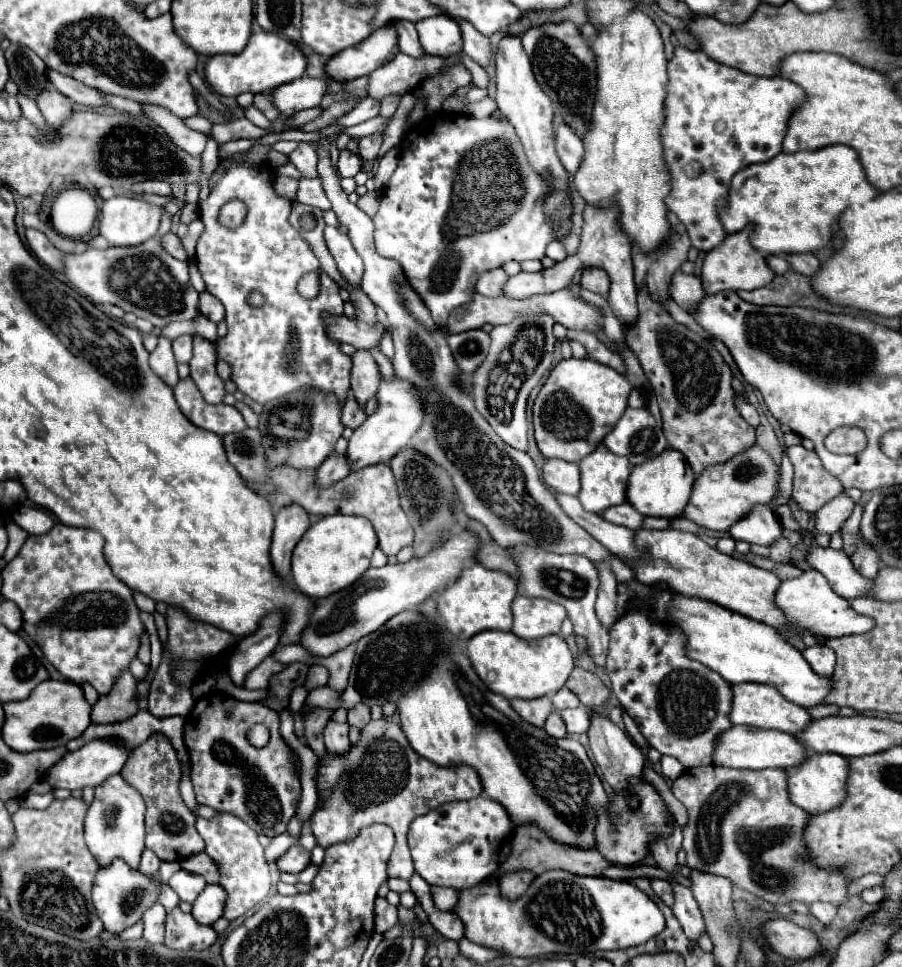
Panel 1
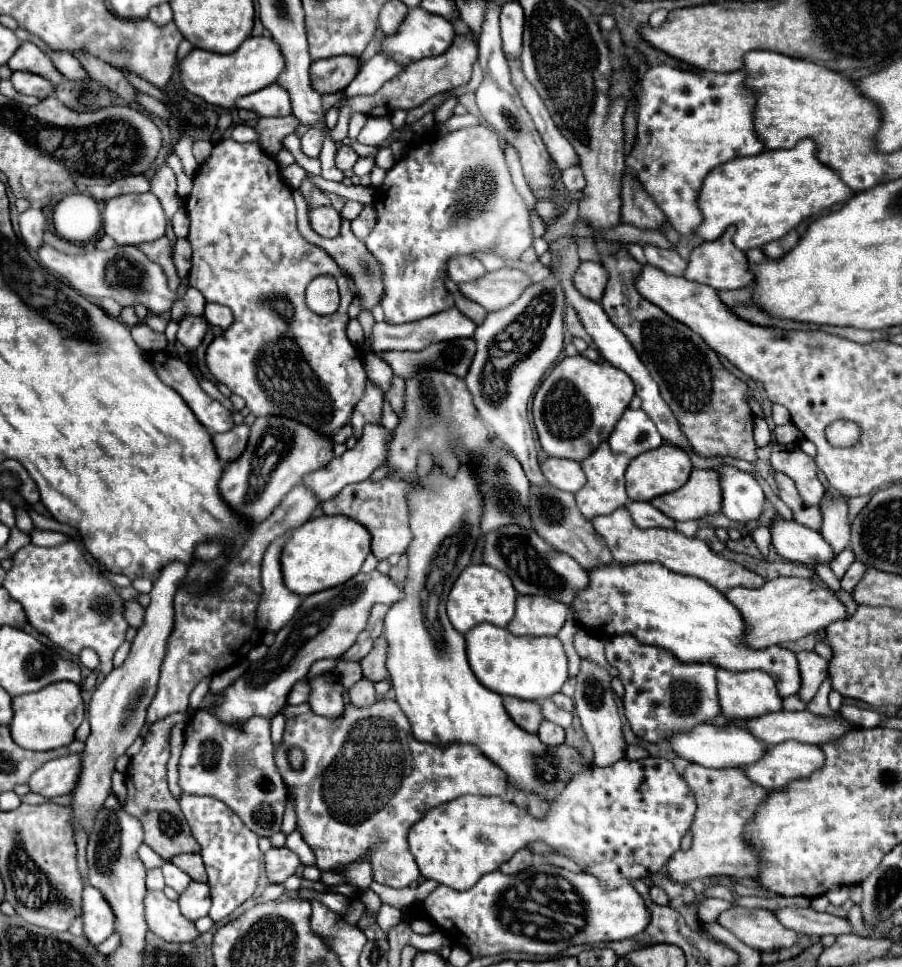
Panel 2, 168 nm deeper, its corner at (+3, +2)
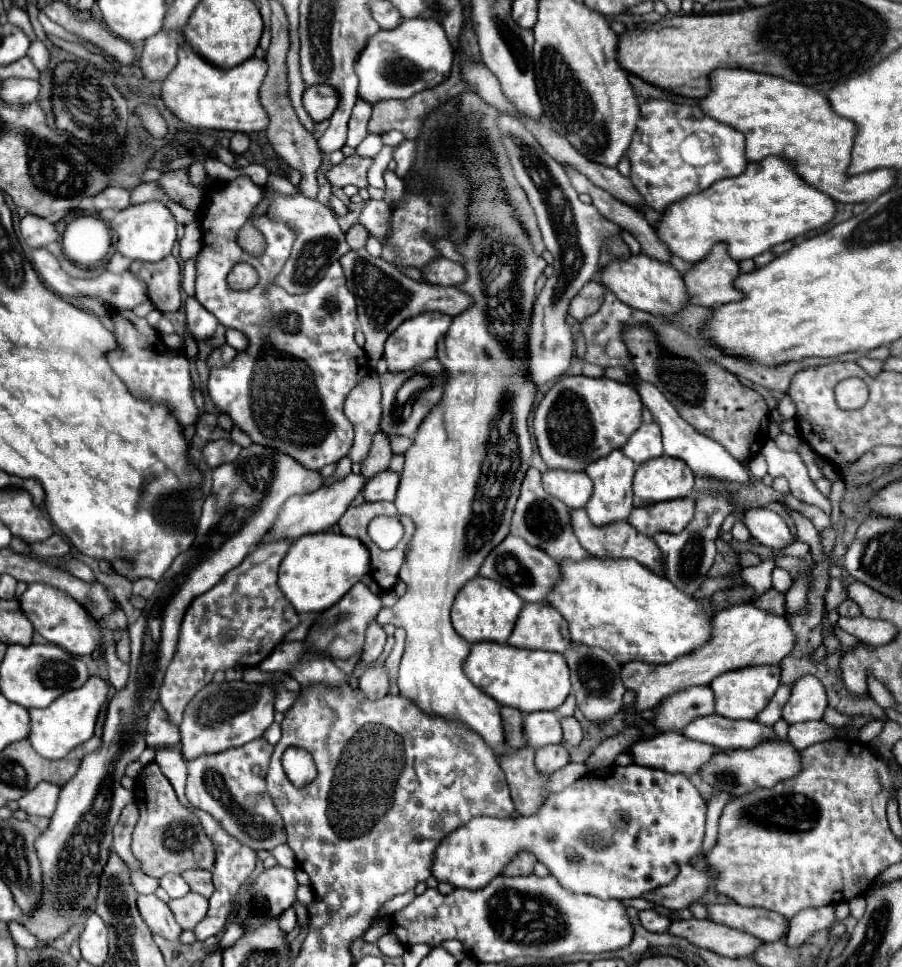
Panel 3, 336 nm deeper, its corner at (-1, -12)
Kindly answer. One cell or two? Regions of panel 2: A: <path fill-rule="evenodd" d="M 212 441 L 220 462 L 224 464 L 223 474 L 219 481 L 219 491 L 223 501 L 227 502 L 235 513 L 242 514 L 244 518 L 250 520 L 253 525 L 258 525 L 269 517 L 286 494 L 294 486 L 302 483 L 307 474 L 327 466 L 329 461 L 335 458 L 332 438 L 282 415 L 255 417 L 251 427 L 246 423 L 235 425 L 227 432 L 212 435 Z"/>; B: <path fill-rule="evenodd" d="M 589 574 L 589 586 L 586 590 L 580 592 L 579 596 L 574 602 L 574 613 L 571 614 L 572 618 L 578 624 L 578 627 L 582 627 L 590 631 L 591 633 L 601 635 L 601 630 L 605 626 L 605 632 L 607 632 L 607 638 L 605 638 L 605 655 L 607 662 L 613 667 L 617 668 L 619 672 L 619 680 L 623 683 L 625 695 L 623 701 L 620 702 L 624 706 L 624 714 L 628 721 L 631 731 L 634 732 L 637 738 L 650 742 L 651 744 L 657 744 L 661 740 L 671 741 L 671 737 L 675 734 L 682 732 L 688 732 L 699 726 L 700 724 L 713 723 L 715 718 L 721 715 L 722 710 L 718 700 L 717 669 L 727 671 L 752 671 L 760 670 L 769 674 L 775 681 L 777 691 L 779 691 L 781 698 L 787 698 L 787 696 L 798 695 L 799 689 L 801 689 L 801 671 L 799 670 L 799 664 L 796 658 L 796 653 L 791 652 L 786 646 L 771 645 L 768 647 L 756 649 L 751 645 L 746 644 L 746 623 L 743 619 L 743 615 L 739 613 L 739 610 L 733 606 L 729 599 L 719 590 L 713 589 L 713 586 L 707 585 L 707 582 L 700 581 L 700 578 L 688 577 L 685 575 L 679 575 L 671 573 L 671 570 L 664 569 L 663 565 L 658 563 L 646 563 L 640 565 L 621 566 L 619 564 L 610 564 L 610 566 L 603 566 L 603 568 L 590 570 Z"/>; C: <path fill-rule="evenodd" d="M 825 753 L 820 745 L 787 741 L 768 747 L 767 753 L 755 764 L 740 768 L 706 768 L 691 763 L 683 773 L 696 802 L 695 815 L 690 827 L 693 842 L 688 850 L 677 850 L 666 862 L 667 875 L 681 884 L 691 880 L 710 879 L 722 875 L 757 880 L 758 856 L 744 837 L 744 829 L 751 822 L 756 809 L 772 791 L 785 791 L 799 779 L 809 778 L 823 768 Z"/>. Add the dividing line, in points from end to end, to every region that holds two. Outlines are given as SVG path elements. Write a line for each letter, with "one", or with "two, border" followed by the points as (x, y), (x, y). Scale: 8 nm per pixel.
A: two, border (250, 427), (246, 447), (242, 453), (233, 461), (224, 465)
B: two, border (607, 637), (629, 632), (643, 643), (665, 647), (682, 661), (706, 662), (716, 669)
C: two, border (742, 767), (744, 772), (753, 781), (769, 792)

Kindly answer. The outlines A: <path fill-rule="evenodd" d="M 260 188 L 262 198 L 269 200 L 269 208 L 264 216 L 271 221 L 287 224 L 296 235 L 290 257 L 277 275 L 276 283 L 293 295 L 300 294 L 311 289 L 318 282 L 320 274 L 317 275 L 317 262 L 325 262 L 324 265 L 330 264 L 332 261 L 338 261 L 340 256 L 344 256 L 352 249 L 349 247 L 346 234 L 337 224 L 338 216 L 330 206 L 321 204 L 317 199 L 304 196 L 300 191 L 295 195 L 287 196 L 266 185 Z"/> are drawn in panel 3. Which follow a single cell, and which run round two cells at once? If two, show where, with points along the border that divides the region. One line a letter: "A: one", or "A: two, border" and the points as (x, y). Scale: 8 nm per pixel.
A: one

